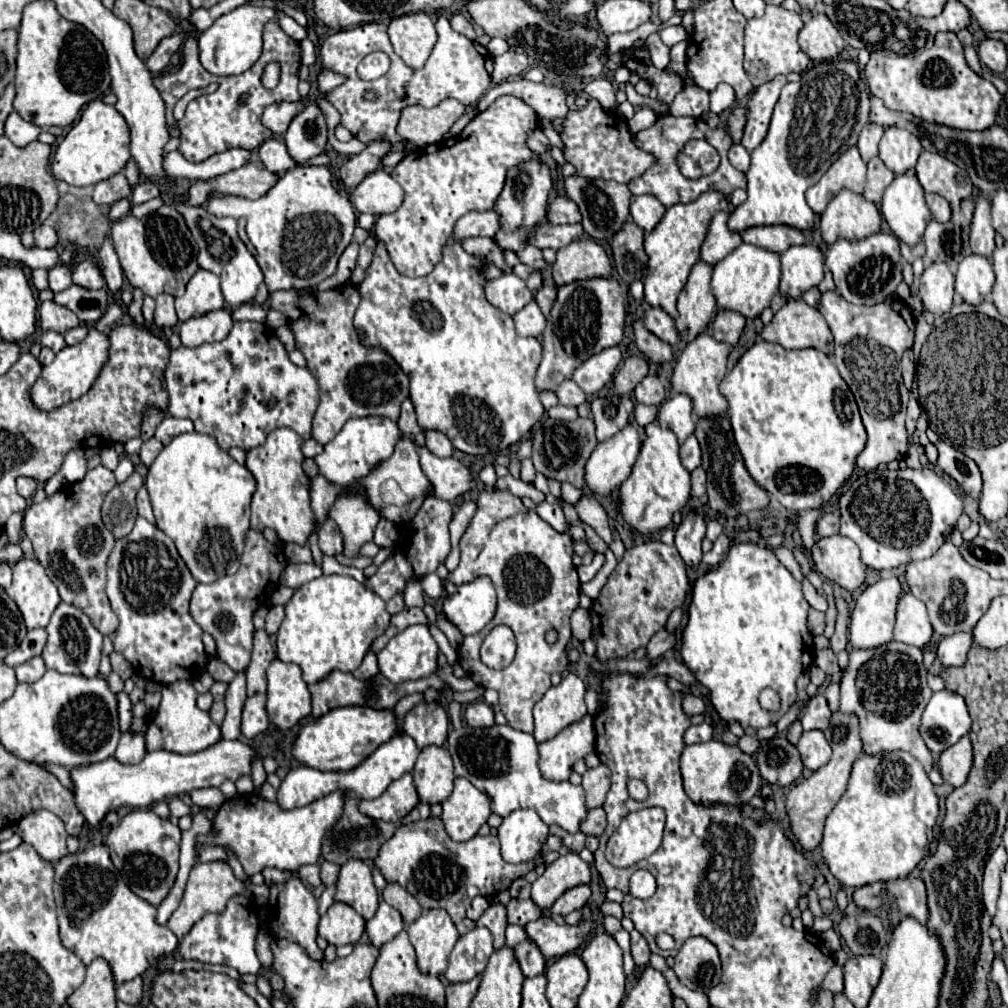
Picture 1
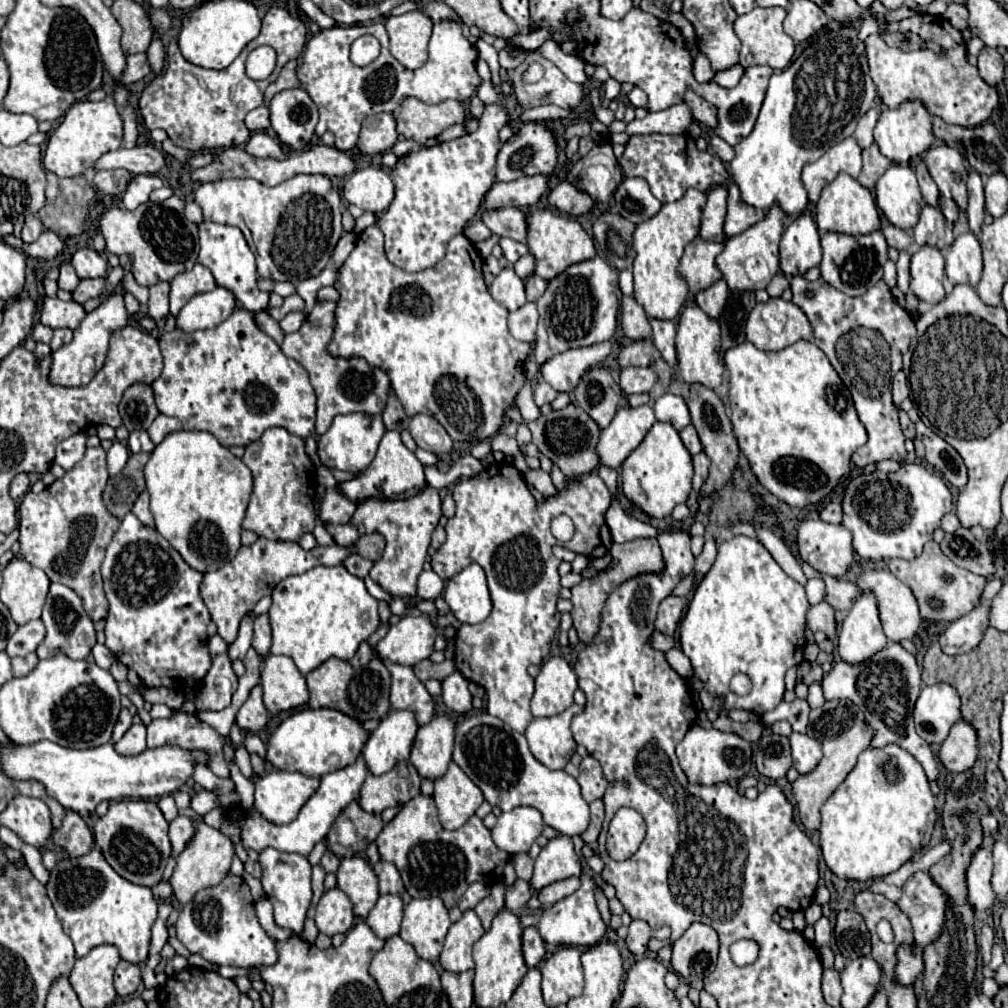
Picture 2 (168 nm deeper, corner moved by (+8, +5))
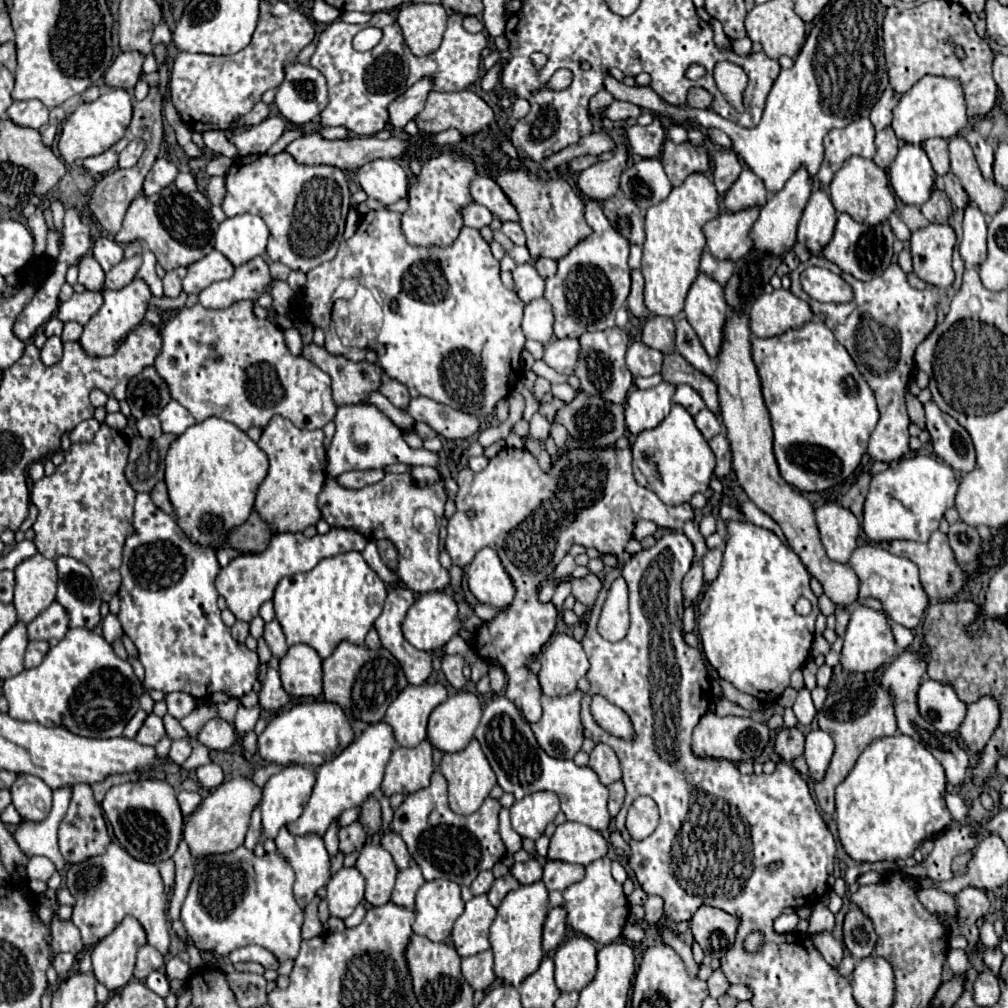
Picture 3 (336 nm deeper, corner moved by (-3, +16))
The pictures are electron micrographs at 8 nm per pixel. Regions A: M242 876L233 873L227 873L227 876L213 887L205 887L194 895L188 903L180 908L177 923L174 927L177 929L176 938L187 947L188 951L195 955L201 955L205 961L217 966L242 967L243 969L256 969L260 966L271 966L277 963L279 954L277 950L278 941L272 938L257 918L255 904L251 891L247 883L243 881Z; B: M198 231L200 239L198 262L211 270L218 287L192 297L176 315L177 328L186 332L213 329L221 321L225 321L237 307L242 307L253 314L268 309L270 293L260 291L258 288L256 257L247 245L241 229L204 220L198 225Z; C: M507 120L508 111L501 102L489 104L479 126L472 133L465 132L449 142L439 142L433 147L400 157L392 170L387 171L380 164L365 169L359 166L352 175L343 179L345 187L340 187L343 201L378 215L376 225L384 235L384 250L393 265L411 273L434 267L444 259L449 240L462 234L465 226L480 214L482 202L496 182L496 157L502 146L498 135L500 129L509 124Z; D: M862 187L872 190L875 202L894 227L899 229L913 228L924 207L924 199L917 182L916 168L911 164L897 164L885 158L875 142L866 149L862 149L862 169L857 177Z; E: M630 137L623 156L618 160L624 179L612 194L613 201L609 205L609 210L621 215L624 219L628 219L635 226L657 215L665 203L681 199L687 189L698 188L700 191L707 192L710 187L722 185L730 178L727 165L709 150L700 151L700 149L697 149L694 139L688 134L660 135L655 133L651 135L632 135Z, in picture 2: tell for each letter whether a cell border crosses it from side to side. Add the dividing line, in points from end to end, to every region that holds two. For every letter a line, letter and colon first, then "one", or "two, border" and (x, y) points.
A: one
B: two, border (218, 286), (228, 288), (236, 298), (239, 306)
C: two, border (389, 171), (388, 173), (394, 185), (394, 197), (388, 207), (378, 216)
D: two, border (892, 162), (877, 179), (873, 190)
E: two, border (624, 177), (640, 176), (648, 185), (650, 192), (664, 203)

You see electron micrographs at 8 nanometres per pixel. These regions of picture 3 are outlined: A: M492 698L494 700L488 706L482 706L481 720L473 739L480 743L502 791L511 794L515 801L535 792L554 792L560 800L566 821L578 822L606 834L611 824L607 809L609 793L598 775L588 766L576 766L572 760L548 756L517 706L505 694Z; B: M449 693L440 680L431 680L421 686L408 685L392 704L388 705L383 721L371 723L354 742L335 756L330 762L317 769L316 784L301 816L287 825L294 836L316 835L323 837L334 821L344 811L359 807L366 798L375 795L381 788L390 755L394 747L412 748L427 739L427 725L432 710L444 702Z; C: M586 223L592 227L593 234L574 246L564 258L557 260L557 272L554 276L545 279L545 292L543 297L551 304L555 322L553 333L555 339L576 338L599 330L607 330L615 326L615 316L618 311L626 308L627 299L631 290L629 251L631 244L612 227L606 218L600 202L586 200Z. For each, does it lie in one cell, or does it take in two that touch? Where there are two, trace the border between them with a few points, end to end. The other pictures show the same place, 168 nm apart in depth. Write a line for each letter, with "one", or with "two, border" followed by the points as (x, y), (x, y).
A: one
B: two, border (383, 720), (391, 730), (392, 738), (396, 745)
C: one

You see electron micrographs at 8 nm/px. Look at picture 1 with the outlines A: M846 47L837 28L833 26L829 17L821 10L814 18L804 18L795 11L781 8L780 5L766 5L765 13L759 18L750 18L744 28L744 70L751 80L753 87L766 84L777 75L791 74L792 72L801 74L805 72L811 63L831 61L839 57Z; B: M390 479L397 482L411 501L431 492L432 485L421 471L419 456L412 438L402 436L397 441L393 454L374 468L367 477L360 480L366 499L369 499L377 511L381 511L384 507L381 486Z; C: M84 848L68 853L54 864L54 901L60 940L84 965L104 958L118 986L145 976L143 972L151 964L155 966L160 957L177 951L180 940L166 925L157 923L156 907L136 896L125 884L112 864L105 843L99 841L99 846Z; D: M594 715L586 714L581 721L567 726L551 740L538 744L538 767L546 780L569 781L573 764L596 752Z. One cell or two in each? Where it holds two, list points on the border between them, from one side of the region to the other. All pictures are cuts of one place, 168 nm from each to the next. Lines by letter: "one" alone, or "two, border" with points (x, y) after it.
A: two, border (805, 18), (797, 33), (797, 42), (800, 48), (813, 61)
B: one
C: one
D: one

